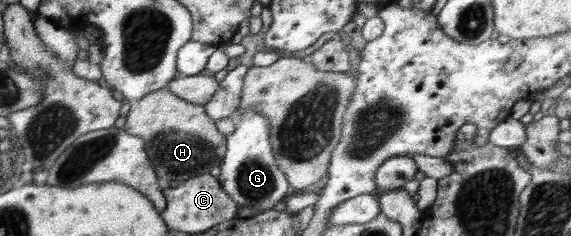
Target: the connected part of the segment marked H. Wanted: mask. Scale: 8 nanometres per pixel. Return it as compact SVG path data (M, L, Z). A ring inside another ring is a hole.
M164 88L129 104L130 111L123 130L145 141L146 155L156 169L162 189L170 188L170 183L176 187L191 177L210 174L213 167L223 165L222 158L227 150L225 135L217 130L205 106L184 101Z

